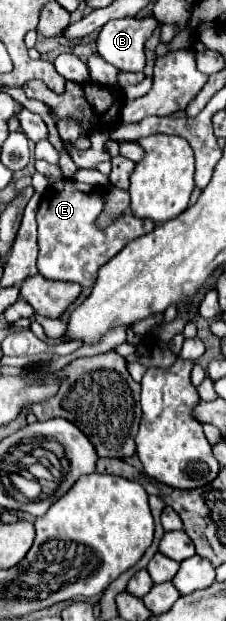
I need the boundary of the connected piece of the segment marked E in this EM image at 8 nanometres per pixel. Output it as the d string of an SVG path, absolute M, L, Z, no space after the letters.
M59 180L51 184L39 204L39 274L49 280L77 282L83 288L91 288L97 280L97 272L105 266L123 246L155 228L153 220L141 220L131 212L115 218L107 228L97 226L97 216L103 212L105 196L89 184L77 184L75 180Z

